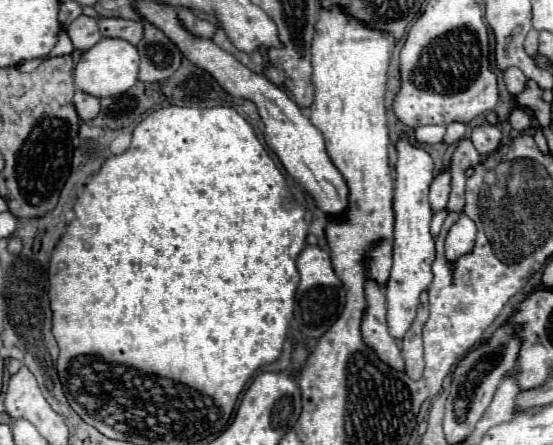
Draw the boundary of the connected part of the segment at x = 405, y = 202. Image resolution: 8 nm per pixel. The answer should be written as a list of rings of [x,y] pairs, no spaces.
[[[400,139],[398,145],[398,161],[396,161],[396,185],[394,185],[394,263],[390,269],[390,279],[386,283],[386,299],[388,299],[388,331],[392,337],[402,339],[410,329],[420,293],[432,283],[432,261],[434,261],[434,239],[430,235],[428,223],[432,219],[428,205],[428,189],[432,183],[432,157],[418,145]]]

